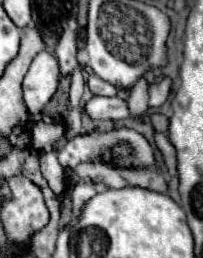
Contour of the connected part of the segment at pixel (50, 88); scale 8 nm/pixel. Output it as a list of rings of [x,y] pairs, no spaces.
[[[47,50],[39,52],[31,62],[23,80],[23,100],[28,113],[41,113],[55,94],[59,84],[59,64]]]

